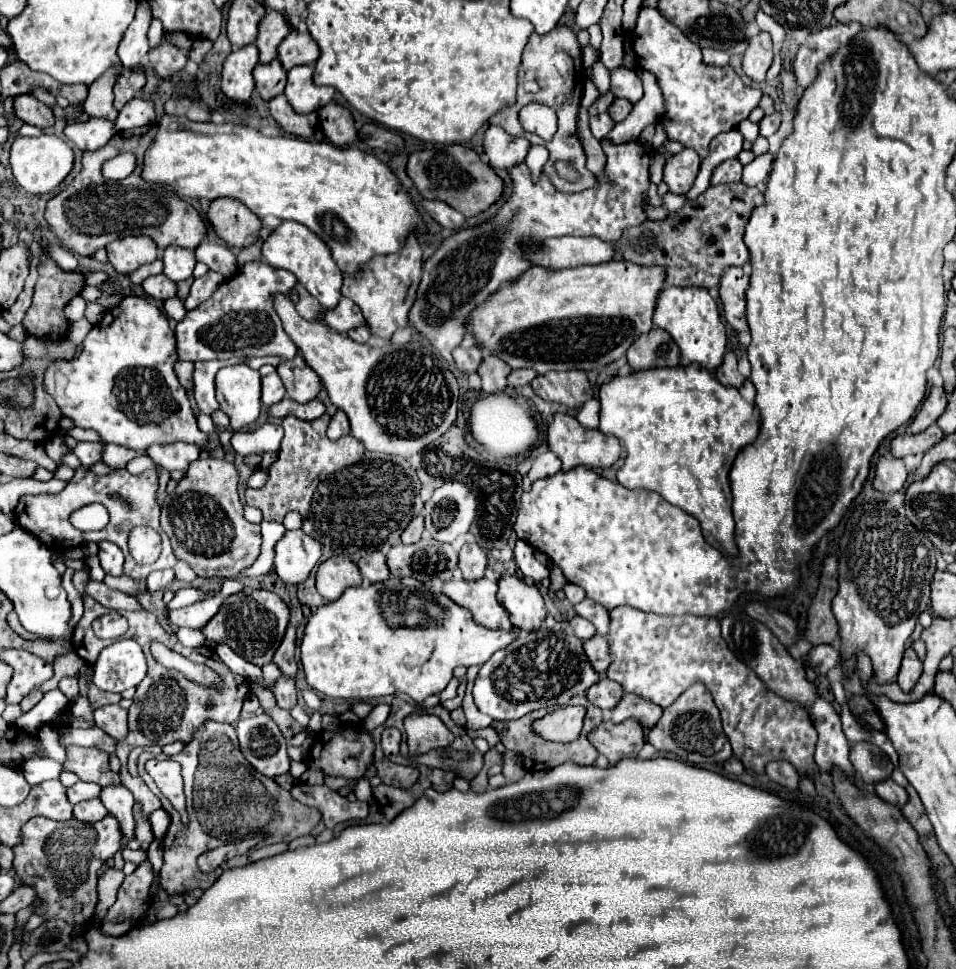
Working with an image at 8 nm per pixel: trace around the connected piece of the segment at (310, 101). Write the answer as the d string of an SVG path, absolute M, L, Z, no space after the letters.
M295 66L287 72L285 96L287 96L287 102L299 114L315 112L323 104L329 104L335 94L335 88L331 86L313 84L311 76L313 76L313 66Z

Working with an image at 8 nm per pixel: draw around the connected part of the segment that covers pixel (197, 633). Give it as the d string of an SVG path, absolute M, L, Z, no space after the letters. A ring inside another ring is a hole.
M183 627L178 629L176 636L179 642L187 647L195 648L203 646L206 642L206 638L200 630L193 630Z

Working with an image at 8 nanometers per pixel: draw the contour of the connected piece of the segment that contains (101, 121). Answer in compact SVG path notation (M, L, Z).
M91 117L87 122L66 126L64 134L83 152L93 152L103 148L115 134L113 122L105 118Z

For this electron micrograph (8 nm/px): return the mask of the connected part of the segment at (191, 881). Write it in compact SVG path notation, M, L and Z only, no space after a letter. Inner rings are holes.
M205 720L205 724L195 730L193 740L187 742L183 750L171 758L179 762L183 768L189 824L181 822L179 812L162 795L147 774L145 764L149 760L148 752L139 756L139 776L159 796L163 809L171 817L169 830L163 840L165 862L161 868L161 886L169 894L183 894L199 886L209 886L205 882L199 882L205 880L205 874L197 868L195 860L199 854L227 844L225 836L229 836L229 842L239 842L267 828L271 832L267 844L291 842L293 838L311 834L315 824L321 820L321 814L315 808L299 804L287 790L279 788L273 780L253 770L253 766L243 758L239 750L237 734L231 724Z

